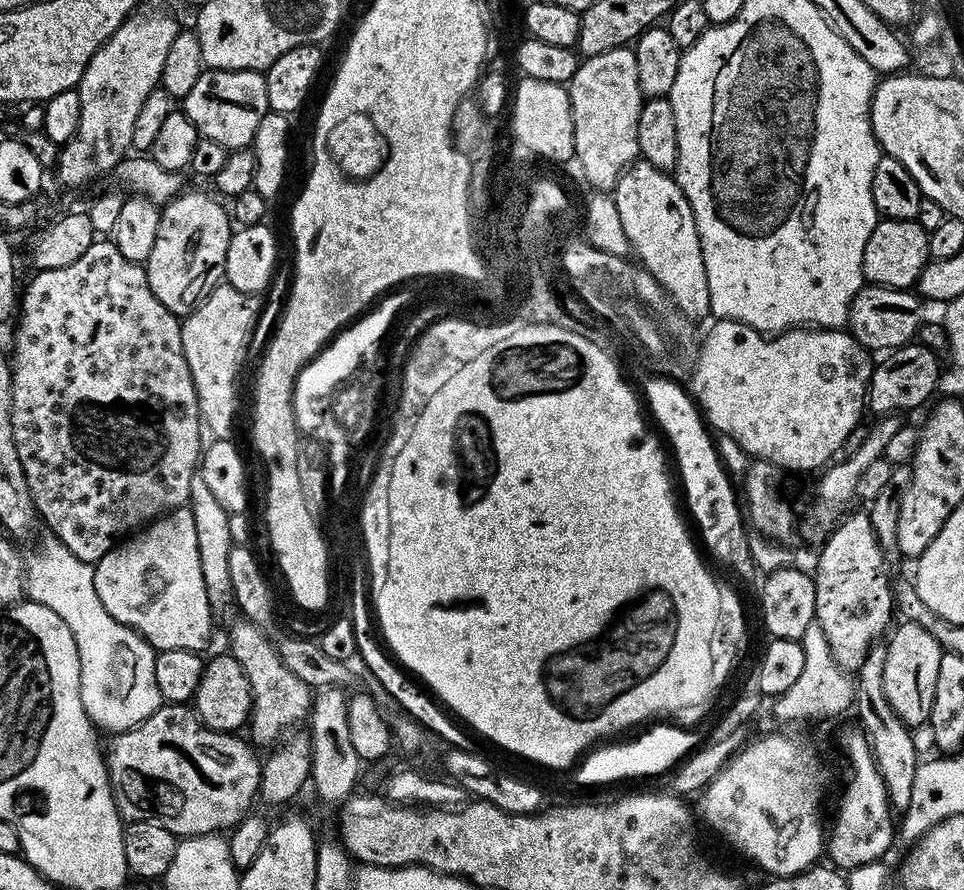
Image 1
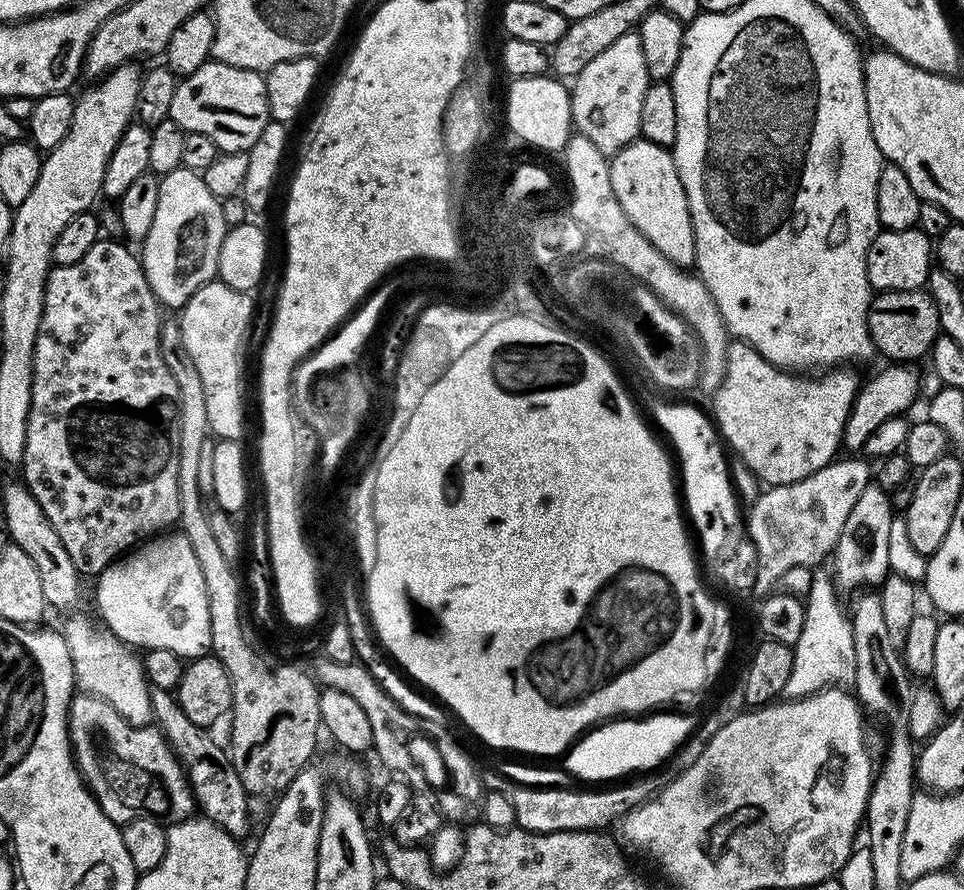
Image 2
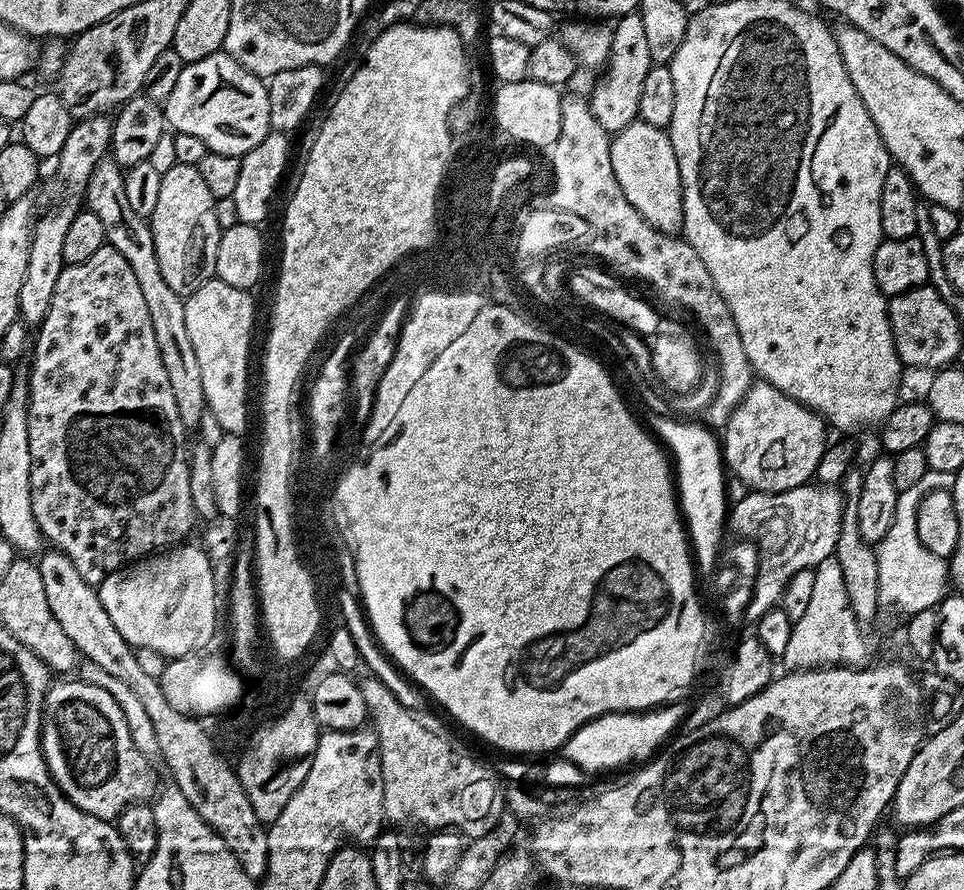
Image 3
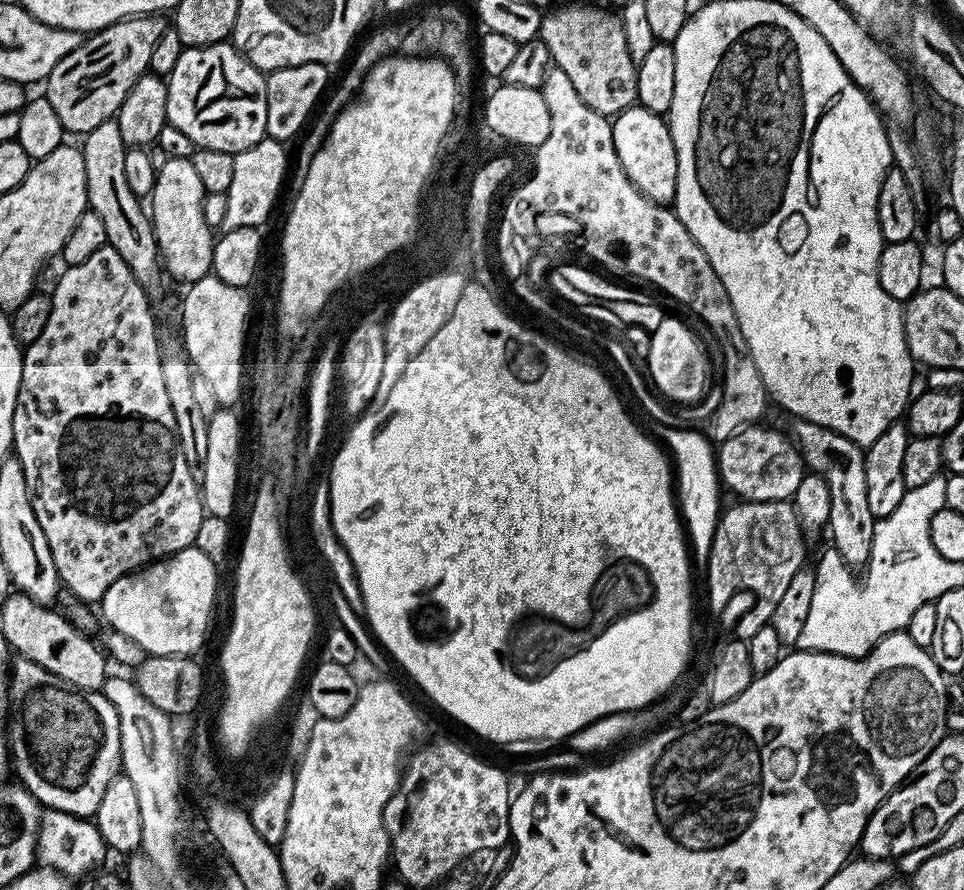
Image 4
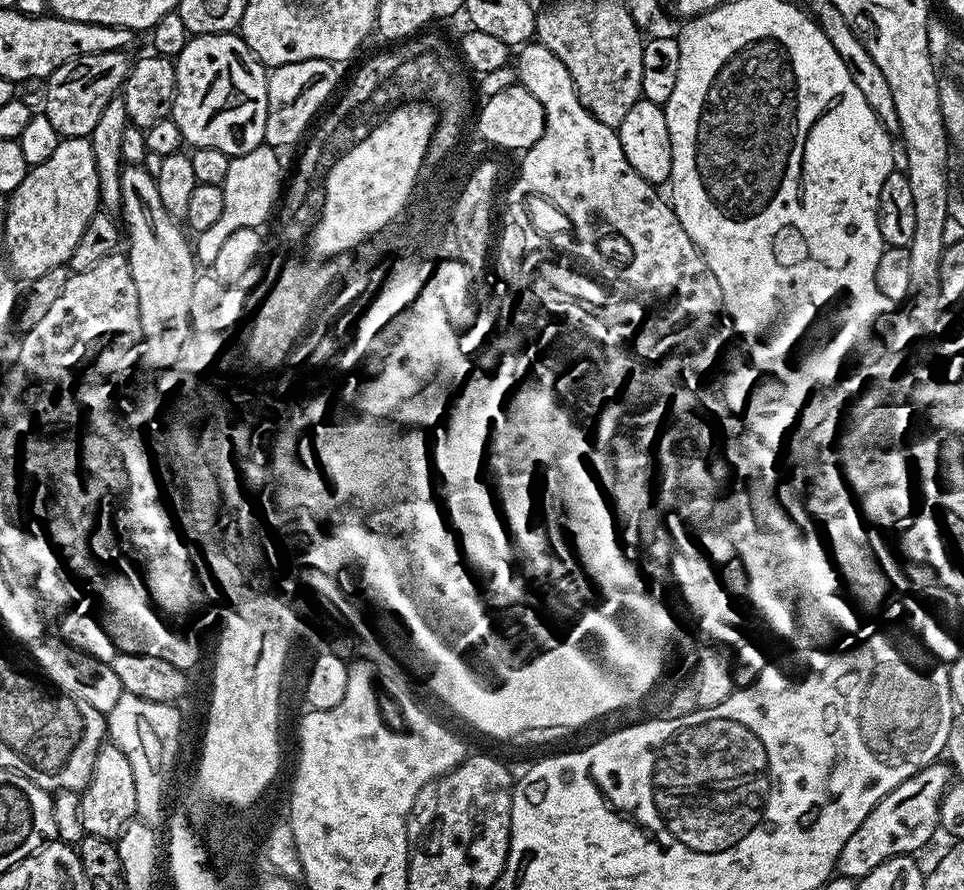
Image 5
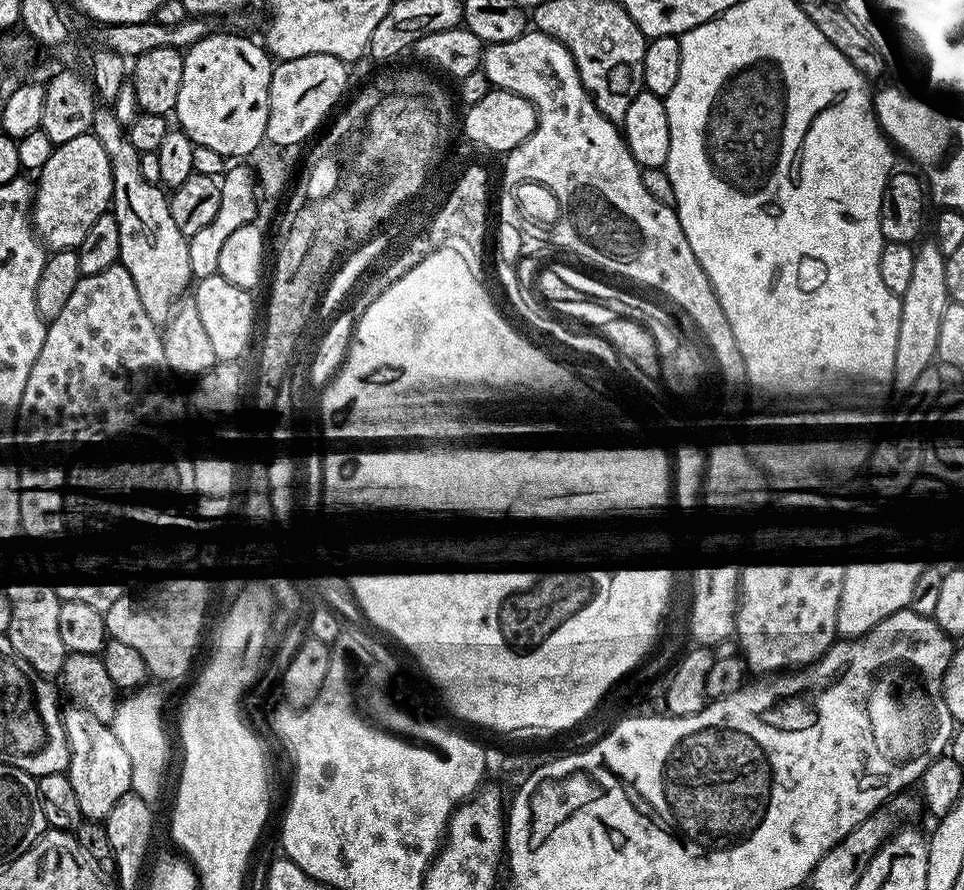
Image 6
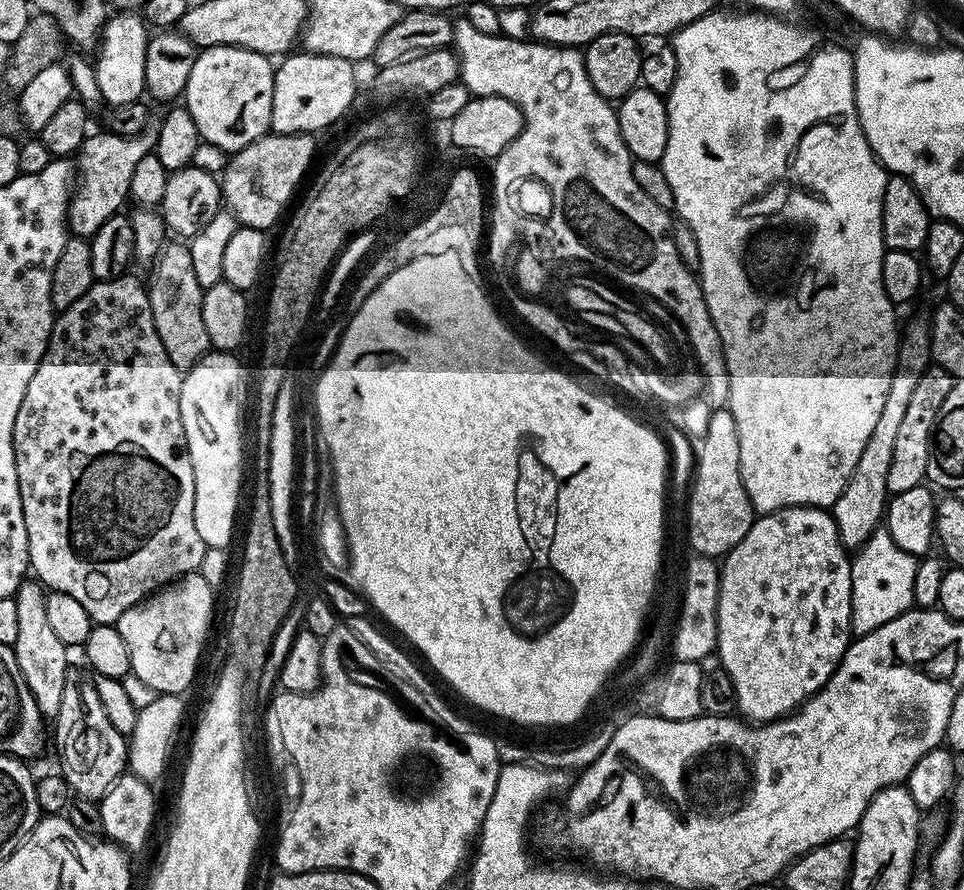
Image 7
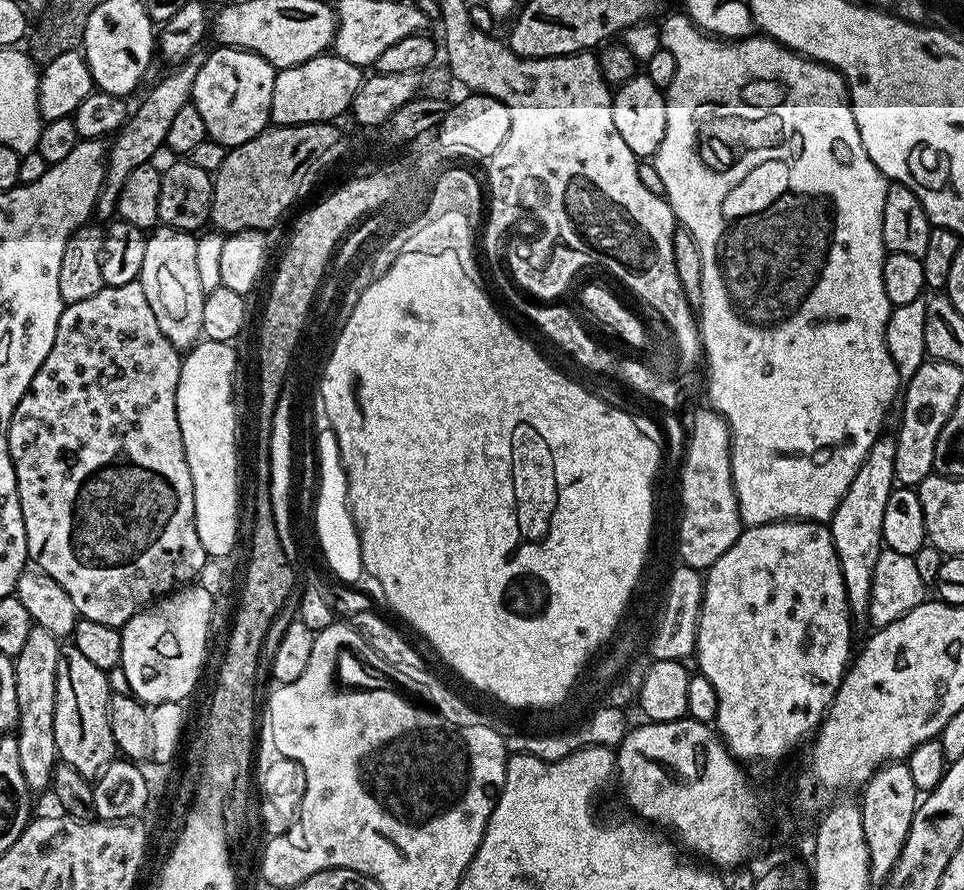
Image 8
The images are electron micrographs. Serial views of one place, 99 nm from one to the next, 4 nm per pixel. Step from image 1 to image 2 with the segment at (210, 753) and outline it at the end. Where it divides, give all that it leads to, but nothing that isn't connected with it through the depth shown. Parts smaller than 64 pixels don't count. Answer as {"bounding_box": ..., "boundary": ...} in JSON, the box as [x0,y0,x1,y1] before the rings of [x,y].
{"bounding_box":[68,694,193,826],"boundary":[[[76,694],[72,697],[72,705],[68,707],[68,737],[72,739],[72,755],[76,757],[76,766],[84,783],[99,802],[106,818],[118,826],[126,825],[139,816],[149,815],[164,822],[175,822],[187,820],[193,815],[193,792],[185,765],[158,727],[128,724],[108,700]]]}

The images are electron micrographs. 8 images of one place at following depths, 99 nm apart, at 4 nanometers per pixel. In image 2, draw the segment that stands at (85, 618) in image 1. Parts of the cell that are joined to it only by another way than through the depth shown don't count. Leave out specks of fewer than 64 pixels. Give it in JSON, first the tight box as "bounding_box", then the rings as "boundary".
{"bounding_box":[62,620,153,726],"boundary":[[[88,620],[70,621],[65,628],[62,628],[62,635],[70,650],[76,683],[87,695],[108,700],[110,706],[114,706],[114,710],[118,710],[120,717],[128,724],[144,726],[153,719],[148,677],[144,674],[144,665],[141,657],[129,645],[125,644],[123,640],[112,635],[111,632],[105,630],[103,627],[97,626],[95,628]]]}

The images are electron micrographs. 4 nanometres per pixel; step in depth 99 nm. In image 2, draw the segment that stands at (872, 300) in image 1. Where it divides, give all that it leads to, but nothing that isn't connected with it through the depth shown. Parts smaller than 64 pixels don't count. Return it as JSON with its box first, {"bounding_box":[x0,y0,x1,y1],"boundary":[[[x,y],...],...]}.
{"bounding_box":[868,291,942,362],"boundary":[[[927,291],[882,292],[873,295],[868,306],[868,333],[873,349],[888,362],[916,362],[919,356],[927,357],[942,331],[938,310]]]}

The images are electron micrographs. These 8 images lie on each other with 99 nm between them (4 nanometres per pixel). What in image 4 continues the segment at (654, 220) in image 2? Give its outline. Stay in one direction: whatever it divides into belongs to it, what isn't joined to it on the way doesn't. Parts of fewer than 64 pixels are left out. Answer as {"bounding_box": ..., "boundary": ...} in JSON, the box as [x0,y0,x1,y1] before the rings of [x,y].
{"bounding_box":[611,106,678,205],"boundary":[[[631,106],[616,114],[611,125],[614,150],[618,154],[618,162],[622,162],[622,170],[626,170],[626,178],[630,178],[646,198],[656,204],[671,205],[678,186],[678,158],[667,119],[661,113]]]}

